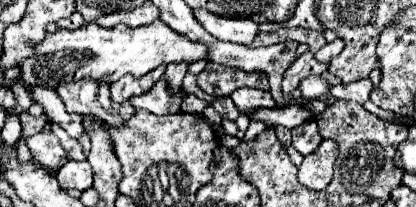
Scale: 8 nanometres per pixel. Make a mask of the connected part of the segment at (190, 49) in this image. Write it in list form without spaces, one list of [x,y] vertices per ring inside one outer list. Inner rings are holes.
[[[154,20],[152,24],[138,28],[128,28],[124,24],[102,28],[90,22],[78,30],[56,30],[54,34],[48,34],[42,44],[34,46],[34,54],[20,66],[20,78],[26,86],[48,88],[56,88],[62,82],[72,82],[80,78],[92,78],[112,84],[124,74],[140,78],[158,66],[168,66],[170,62],[192,64],[196,60],[208,60],[204,44],[190,42],[186,36],[172,32],[172,28],[168,28],[168,24],[164,24],[162,20]]]

